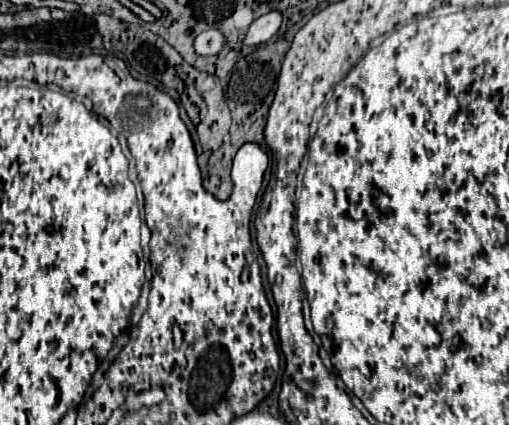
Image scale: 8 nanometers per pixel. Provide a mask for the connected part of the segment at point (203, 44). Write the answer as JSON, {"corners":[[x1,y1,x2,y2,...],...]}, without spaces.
{"corners":[[216,29,202,31,194,40,194,49,198,55,216,55,224,45,224,37]]}

